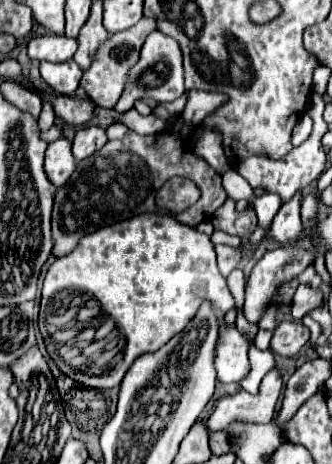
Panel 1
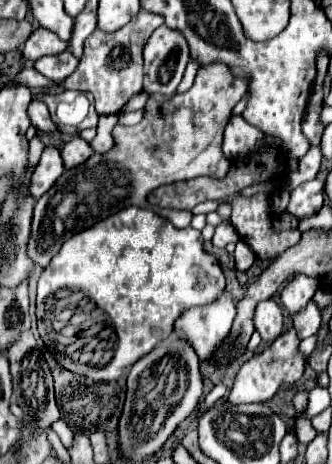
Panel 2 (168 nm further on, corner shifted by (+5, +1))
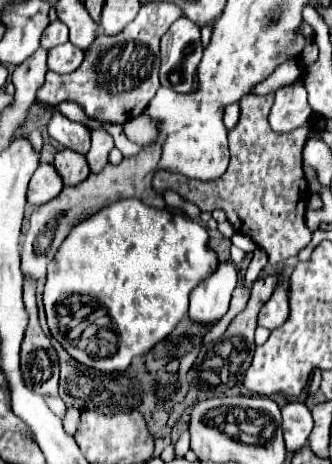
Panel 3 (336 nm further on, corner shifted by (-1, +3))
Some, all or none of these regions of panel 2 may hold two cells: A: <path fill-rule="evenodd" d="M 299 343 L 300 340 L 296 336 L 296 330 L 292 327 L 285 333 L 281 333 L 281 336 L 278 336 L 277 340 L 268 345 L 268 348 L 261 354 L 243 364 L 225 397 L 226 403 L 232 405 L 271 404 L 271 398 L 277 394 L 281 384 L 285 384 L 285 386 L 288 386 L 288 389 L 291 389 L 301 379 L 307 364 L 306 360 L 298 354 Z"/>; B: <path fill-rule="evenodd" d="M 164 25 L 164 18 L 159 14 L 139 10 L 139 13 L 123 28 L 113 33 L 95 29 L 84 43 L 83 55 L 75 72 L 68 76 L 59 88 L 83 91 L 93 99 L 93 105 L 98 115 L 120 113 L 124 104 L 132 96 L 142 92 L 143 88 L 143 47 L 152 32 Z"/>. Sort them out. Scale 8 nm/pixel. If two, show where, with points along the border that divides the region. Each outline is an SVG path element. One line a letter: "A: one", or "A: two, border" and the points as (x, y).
A: one
B: one

